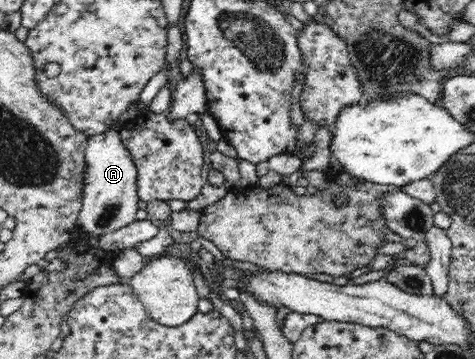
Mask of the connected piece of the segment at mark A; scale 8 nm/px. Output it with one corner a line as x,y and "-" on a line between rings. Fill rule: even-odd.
115,125
101,135
87,141
85,150
86,173
84,178
83,203
77,225
92,236
113,233
136,221
138,201
136,164
120,141
120,126

